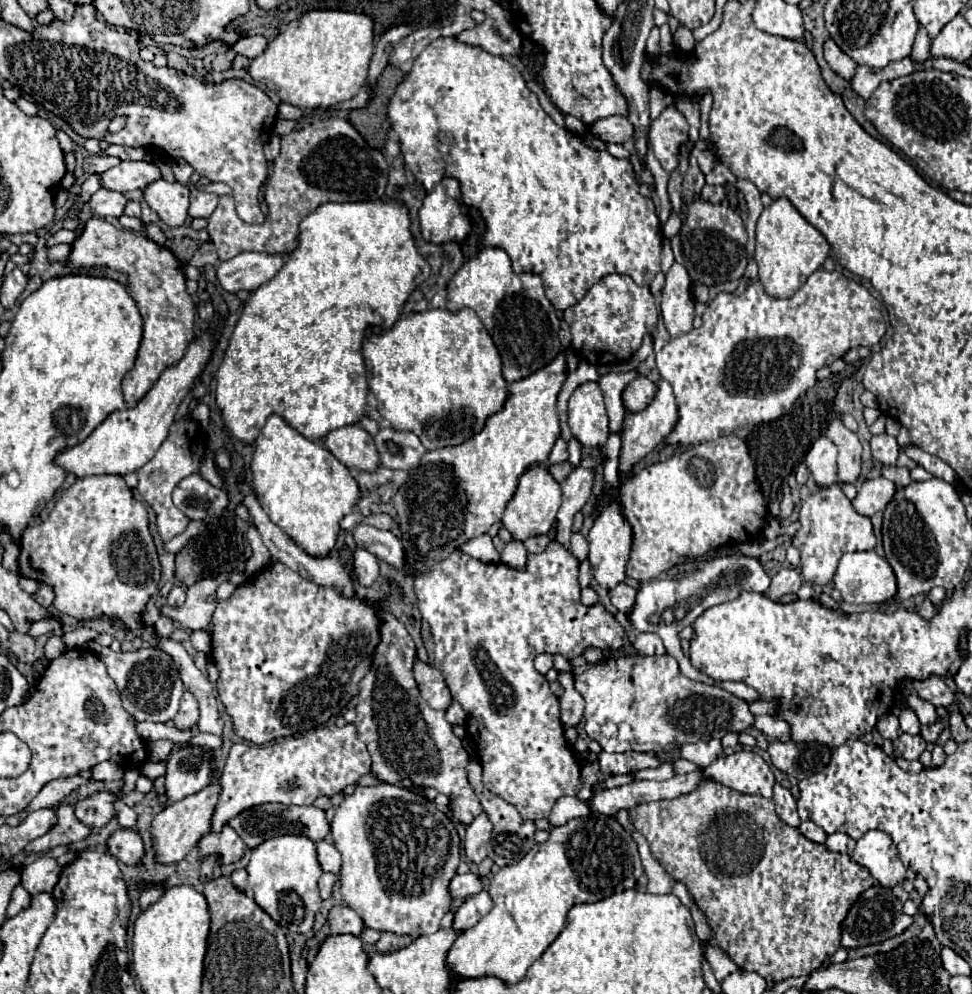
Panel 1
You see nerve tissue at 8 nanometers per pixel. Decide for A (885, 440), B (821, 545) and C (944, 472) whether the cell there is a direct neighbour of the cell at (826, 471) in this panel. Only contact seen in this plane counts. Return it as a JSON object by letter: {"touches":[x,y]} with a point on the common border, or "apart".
{"A":"apart","B":{"touches":[827,486]},"C":"apart"}

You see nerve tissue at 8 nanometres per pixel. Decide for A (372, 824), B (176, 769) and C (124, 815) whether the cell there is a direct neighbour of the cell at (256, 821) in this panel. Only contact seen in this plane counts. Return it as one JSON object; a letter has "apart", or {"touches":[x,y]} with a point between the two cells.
{"A":{"touches":[330,829]},"B":"apart","C":"apart"}

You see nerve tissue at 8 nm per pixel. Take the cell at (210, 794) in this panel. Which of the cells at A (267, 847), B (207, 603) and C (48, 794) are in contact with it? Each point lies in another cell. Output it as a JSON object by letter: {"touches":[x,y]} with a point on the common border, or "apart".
{"A":"apart","B":"apart","C":"apart"}

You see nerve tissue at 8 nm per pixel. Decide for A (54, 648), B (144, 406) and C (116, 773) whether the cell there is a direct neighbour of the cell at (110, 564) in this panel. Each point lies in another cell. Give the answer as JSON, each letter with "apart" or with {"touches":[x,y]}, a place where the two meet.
{"A":"apart","B":{"touches":[102,474]},"C":"apart"}

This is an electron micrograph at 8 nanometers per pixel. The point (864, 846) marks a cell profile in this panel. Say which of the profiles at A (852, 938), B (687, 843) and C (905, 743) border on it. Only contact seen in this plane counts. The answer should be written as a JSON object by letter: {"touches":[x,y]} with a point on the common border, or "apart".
{"A":{"touches":[881,885]},"B":{"touches":[863,866]},"C":"apart"}

